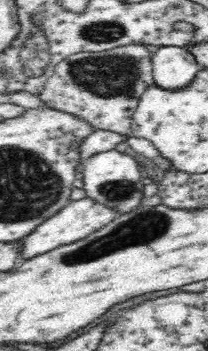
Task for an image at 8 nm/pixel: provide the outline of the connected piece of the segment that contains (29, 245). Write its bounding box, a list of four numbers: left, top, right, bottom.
[20,197,117,260]

